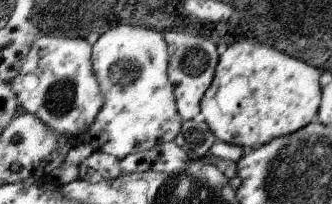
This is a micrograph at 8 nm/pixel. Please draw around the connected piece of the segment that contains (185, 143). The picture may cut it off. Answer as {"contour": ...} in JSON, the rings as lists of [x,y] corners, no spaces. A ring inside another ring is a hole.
{"contour":[[[199,113],[195,119],[183,121],[181,131],[173,139],[173,143],[179,145],[187,153],[189,163],[191,163],[191,161],[199,161],[199,159],[209,157],[209,151],[211,151],[215,139],[217,137],[211,133],[209,125],[205,123],[205,117]]]}

